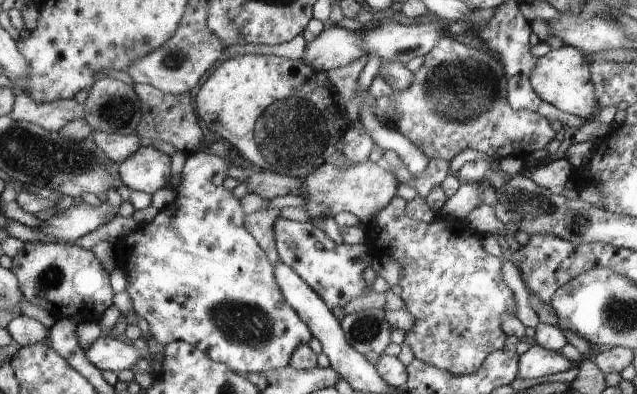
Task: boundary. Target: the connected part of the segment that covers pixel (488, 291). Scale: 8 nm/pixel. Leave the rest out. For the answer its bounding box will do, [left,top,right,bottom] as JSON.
[365,197,516,375]

